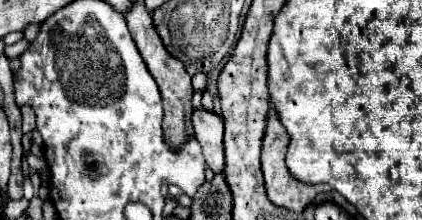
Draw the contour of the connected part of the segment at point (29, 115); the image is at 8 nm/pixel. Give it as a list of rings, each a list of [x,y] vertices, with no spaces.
[[[22,107],[22,119],[24,119],[24,123],[22,123],[24,133],[30,133],[36,129],[36,113],[32,107]]]

